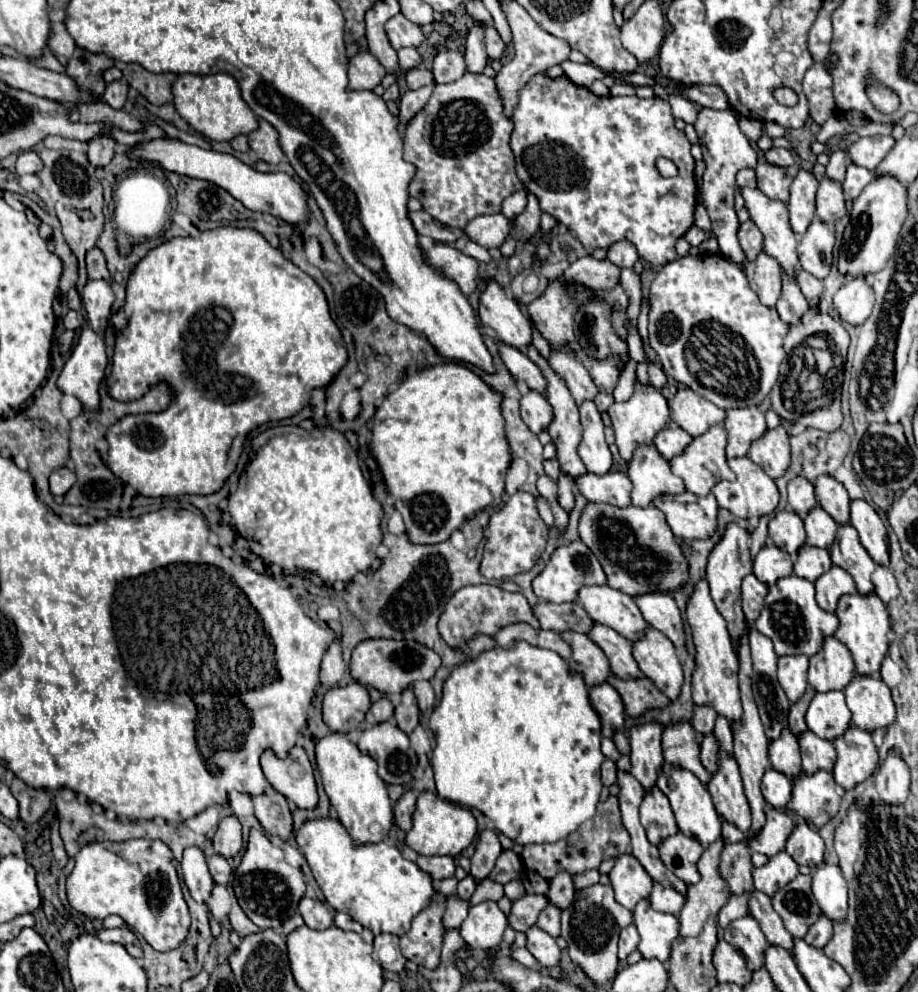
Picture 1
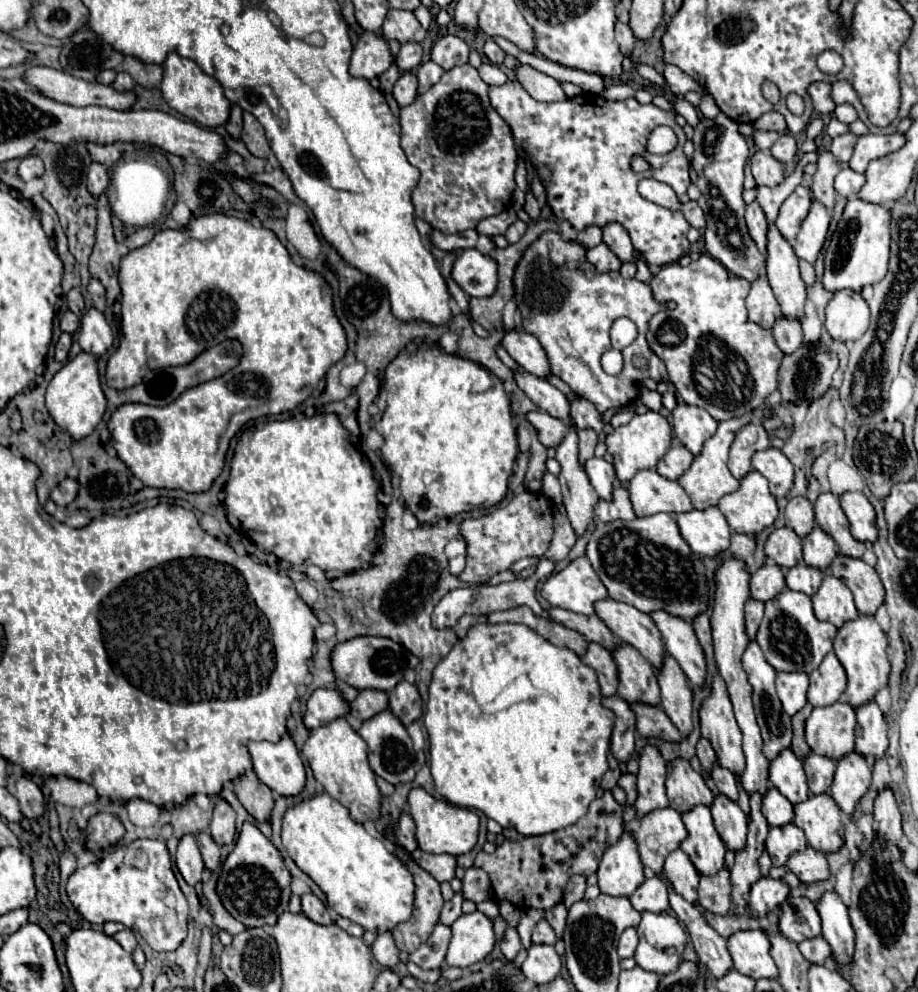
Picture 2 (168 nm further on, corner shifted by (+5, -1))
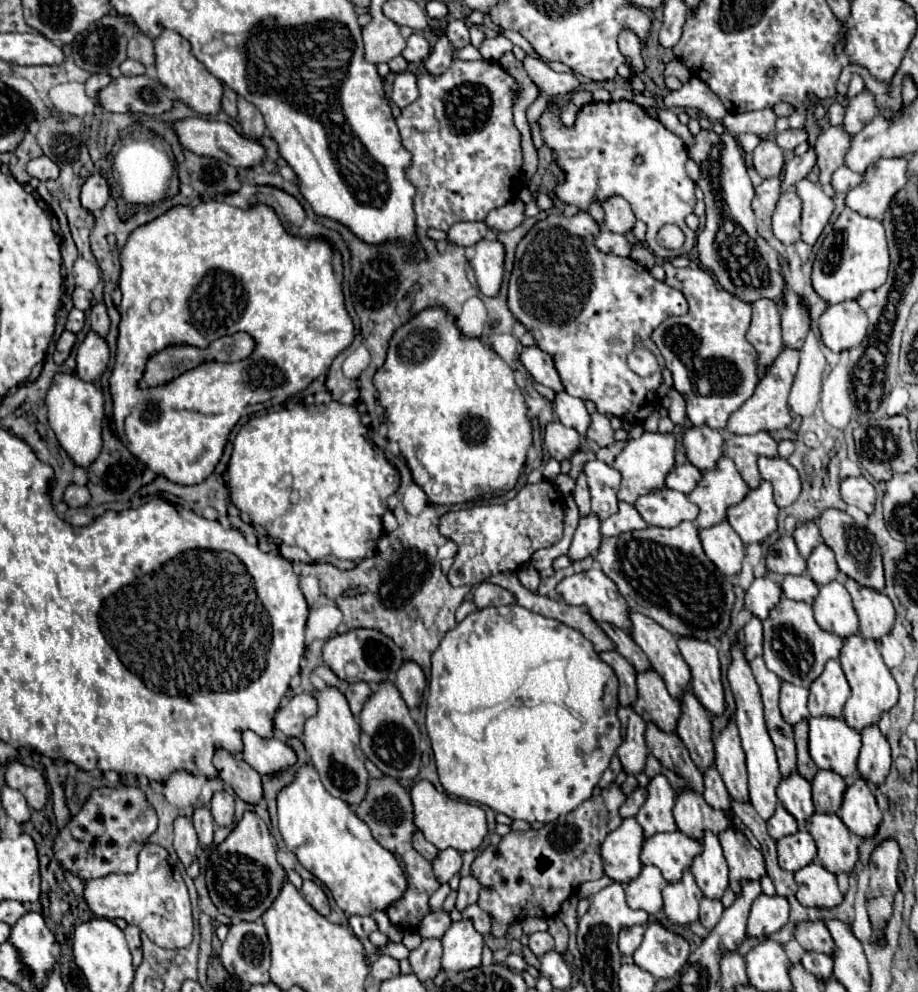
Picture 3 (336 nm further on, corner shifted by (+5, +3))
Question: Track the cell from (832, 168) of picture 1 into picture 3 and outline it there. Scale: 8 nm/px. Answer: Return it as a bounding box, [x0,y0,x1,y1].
[844,89,878,135]

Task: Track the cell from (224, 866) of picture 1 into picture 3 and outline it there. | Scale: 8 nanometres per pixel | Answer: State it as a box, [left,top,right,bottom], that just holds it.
[194,807,214,847]

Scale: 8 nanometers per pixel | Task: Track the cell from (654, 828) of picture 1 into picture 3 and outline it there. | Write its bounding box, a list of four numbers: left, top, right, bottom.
[642,833,702,883]

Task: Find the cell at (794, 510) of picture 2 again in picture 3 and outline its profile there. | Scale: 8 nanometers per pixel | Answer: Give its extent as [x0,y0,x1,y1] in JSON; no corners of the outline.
[794,523,822,559]

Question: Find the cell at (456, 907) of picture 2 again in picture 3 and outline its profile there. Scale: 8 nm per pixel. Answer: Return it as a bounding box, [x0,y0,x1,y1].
[418,911,452,939]

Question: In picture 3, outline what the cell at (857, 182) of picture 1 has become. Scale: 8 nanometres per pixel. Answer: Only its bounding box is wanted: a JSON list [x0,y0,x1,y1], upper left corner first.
[832,165,862,191]

